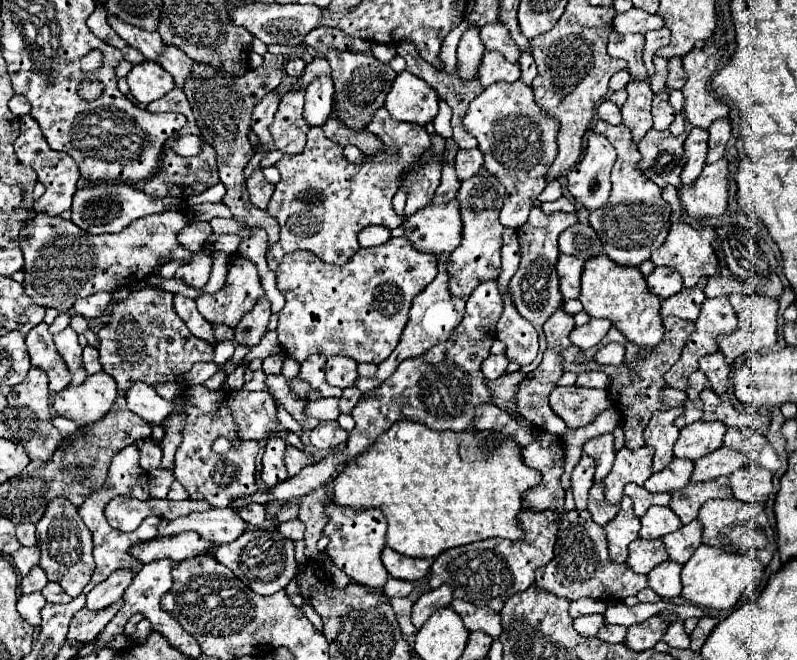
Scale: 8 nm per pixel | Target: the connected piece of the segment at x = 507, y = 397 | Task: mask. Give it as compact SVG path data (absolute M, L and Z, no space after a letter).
M505 373L505 377L497 379L497 381L489 381L489 387L493 389L493 401L497 407L507 409L513 415L519 415L515 411L517 405L513 405L513 395L517 393L517 385L523 381L523 373Z

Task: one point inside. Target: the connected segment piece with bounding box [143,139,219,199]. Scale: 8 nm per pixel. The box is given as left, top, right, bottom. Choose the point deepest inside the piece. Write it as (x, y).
(178, 176)

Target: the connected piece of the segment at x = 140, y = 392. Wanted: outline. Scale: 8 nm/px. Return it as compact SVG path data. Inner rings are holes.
M137 383L137 385L131 385L129 393L125 395L127 397L127 407L137 413L143 421L147 423L153 423L153 433L151 433L151 439L153 441L161 441L163 439L163 427L161 427L161 421L175 409L175 406L182 403L185 398L179 397L173 401L165 401L163 397L157 395L157 391L145 383Z

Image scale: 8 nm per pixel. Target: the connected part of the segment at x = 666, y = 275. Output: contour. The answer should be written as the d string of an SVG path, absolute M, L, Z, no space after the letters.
M657 267L649 277L647 277L647 287L653 295L659 295L661 299L667 299L683 289L681 277L675 273L675 269L667 267Z

